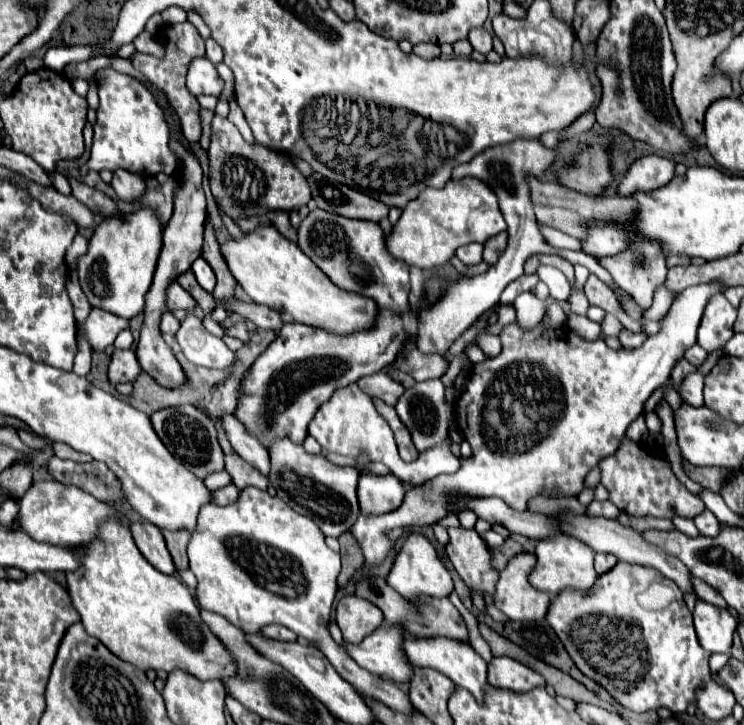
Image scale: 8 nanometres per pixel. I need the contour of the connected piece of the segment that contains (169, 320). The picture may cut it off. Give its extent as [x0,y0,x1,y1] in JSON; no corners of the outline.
[160,311,180,335]

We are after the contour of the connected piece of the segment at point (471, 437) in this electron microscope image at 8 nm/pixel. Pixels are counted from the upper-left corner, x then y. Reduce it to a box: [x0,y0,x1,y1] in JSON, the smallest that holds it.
[350,285,720,565]

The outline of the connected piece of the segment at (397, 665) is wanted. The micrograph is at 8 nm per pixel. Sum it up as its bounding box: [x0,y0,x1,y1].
[344,627,412,681]

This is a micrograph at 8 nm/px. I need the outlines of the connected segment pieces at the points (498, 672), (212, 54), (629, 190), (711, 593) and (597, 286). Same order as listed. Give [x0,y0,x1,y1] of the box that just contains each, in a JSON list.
[[488,657,544,693],[205,39,222,65],[618,155,674,197],[690,577,728,607],[584,275,640,331]]

